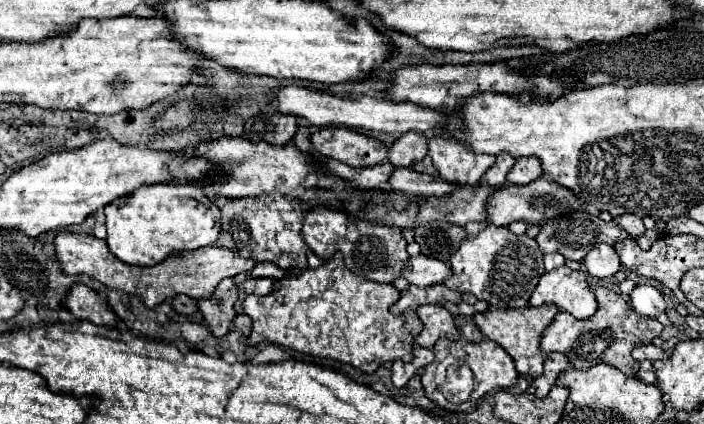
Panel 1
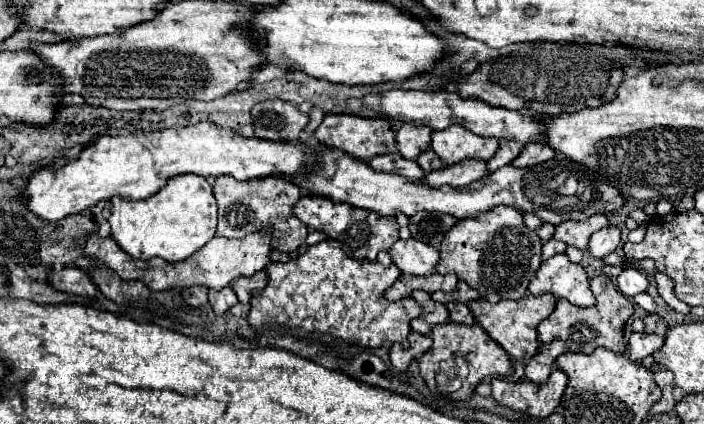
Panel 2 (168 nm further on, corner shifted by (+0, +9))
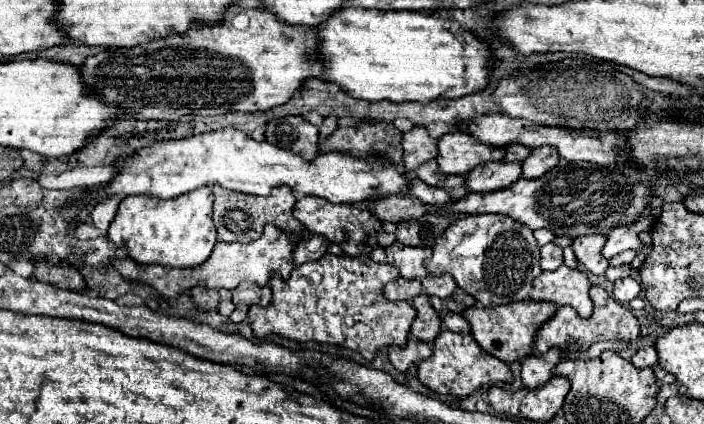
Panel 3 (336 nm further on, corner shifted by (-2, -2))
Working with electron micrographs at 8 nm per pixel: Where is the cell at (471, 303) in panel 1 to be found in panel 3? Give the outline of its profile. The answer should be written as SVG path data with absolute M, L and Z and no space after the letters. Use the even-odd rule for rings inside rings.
M456 289L448 299L446 299L446 307L448 311L454 311L454 313L464 313L468 307L476 305L476 299L468 293L464 293L462 289Z

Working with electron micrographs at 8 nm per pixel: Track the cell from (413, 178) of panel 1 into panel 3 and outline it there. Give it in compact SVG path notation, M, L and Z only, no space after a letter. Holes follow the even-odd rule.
M482 163L480 167L474 167L464 181L464 187L468 193L490 193L496 189L504 189L512 185L520 177L520 163Z

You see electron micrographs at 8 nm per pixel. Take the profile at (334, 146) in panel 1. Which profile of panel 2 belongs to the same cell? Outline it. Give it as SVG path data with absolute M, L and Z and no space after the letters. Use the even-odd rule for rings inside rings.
M326 114L322 124L316 128L314 136L320 140L320 144L324 144L328 148L338 148L360 160L396 152L394 130L392 130L392 124L388 118L360 118L360 116L352 116L352 114Z

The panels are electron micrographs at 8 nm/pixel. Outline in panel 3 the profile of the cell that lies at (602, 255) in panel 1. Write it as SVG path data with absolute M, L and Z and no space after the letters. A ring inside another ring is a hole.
M646 217L642 221L636 221L632 225L624 225L624 227L616 227L608 233L606 245L602 247L602 255L606 259L612 259L614 255L626 251L626 249L634 249L638 251L642 241L638 239L640 231L650 231L652 229L652 217Z

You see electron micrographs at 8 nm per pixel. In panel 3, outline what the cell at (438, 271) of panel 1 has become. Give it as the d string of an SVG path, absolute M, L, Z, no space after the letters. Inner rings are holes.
M402 243L386 247L386 263L398 267L404 279L424 279L428 275L424 261L430 257L432 249L428 247L408 247Z

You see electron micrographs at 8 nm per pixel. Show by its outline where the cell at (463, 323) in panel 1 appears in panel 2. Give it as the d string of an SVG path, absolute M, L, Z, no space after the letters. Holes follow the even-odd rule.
M450 302L450 304L446 304L446 308L448 308L448 314L450 314L450 320L452 320L452 322L468 324L468 326L474 324L474 316L472 316L472 312L468 310L466 304L462 304L462 302Z

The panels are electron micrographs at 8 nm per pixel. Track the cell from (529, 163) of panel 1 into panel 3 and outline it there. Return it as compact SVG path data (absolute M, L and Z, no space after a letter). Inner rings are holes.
M538 147L538 149L532 149L528 159L522 163L522 177L524 179L536 179L536 177L542 177L546 171L550 171L552 167L558 165L558 155L556 155L556 149L554 147Z

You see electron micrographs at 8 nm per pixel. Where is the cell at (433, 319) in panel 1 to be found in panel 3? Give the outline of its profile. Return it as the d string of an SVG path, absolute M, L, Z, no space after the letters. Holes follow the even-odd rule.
M418 295L414 297L414 307L418 311L414 323L412 323L412 335L422 339L424 343L432 343L436 335L442 331L442 321L434 307L430 305L428 295Z

